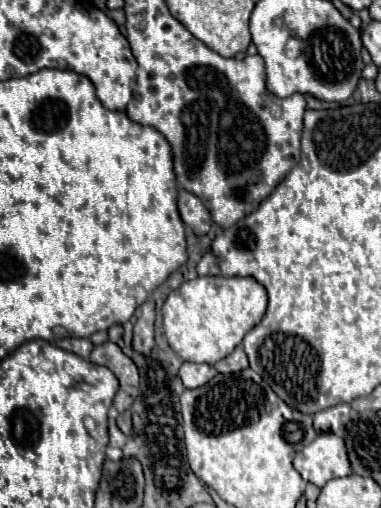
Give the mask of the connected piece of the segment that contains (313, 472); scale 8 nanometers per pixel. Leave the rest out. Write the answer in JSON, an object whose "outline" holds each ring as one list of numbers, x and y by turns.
{"outline":[[334,433,318,435,310,445,296,453,292,465,304,481,314,483,316,487,322,487,334,477,346,477,352,473,344,439]]}

